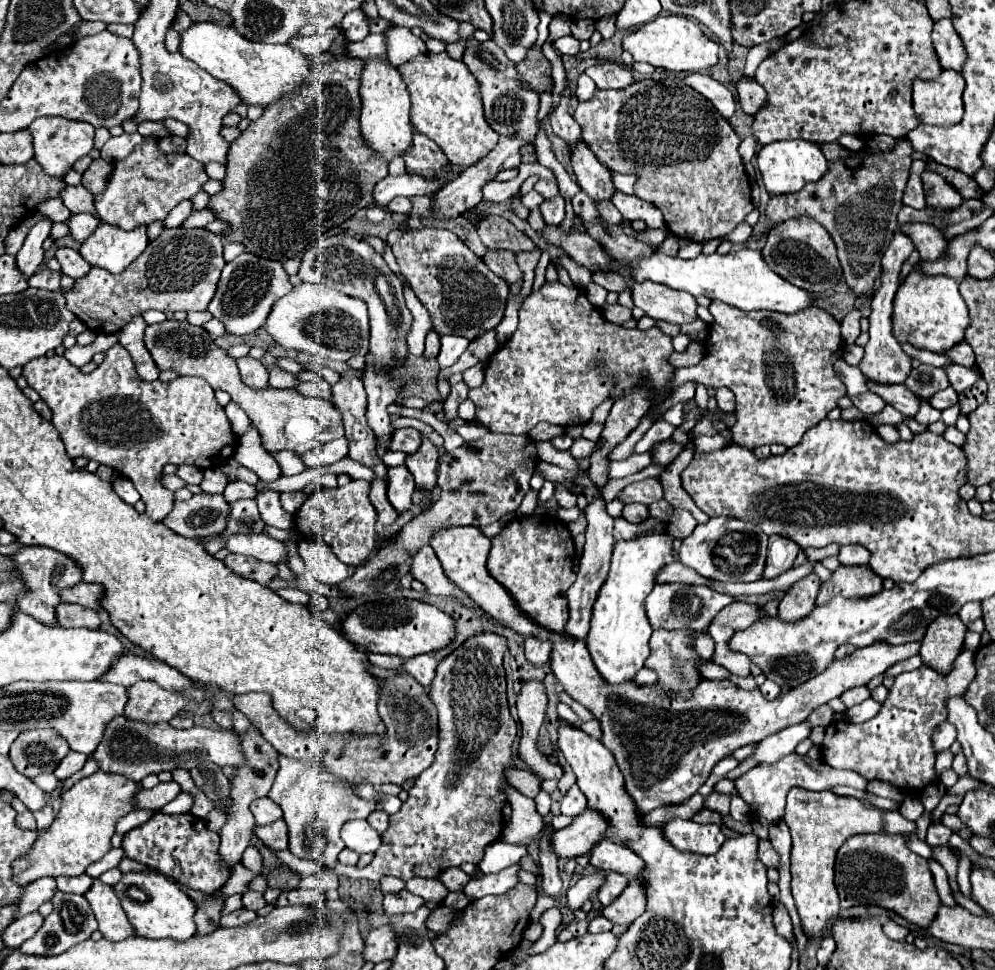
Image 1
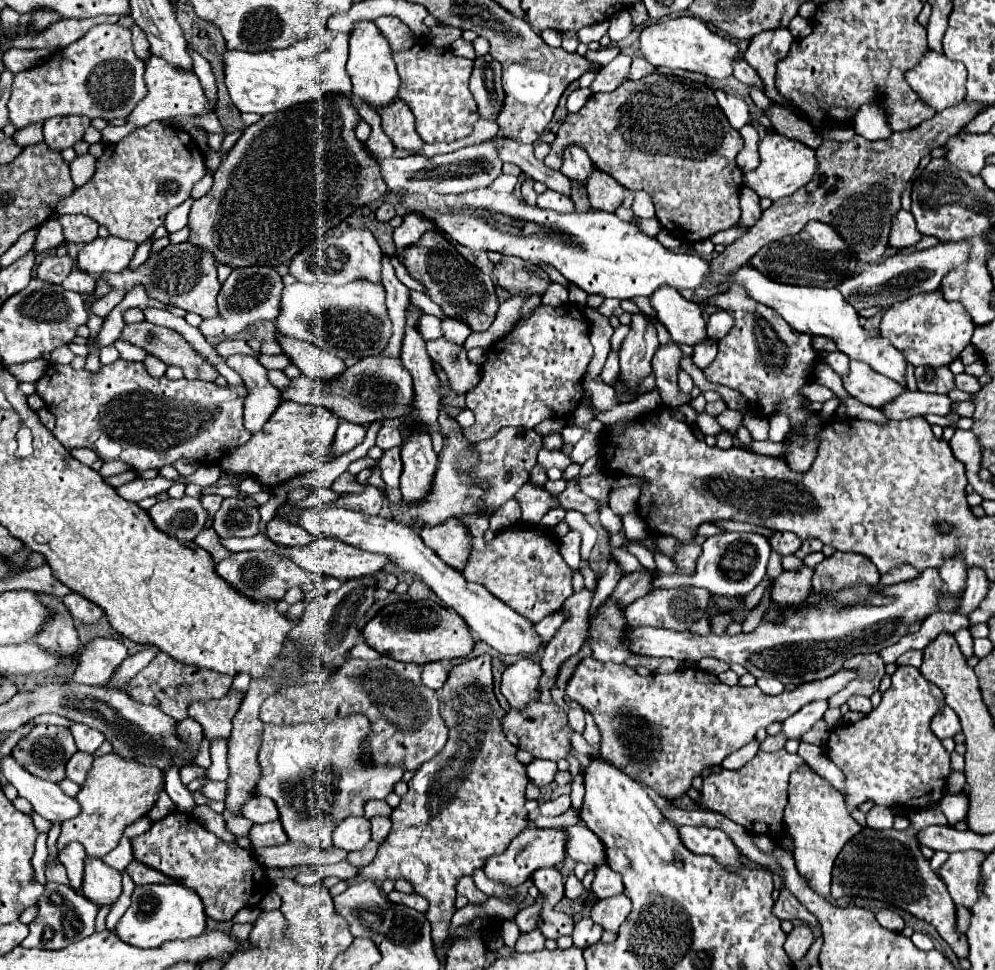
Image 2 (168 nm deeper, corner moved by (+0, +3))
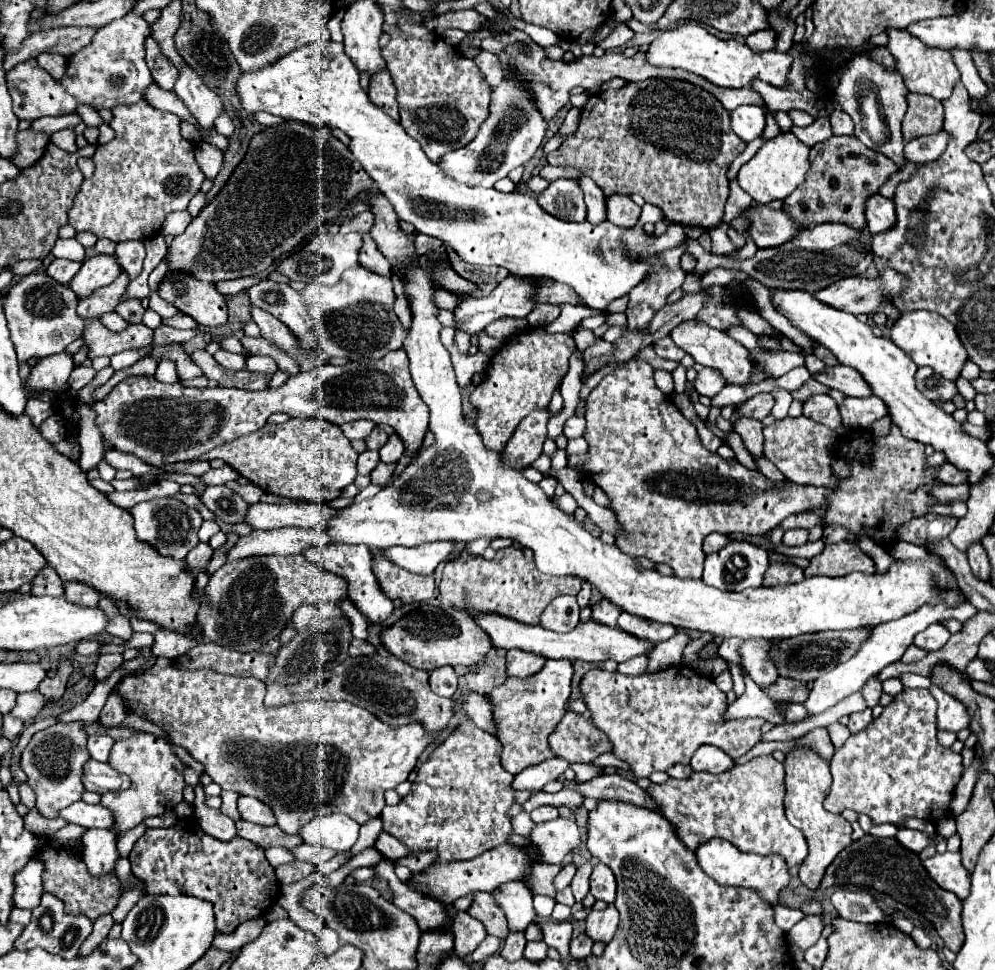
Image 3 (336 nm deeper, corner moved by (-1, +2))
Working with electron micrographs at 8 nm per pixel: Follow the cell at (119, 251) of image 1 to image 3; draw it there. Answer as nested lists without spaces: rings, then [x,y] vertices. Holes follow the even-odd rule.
[[[95,255],[83,261],[69,287],[77,293],[77,297],[87,297],[87,293],[113,283],[119,275],[121,267],[115,255]]]

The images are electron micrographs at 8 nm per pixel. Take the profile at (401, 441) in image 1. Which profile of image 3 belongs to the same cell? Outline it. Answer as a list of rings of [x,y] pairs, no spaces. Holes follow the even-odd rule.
[[[375,427],[375,429],[371,431],[371,435],[367,437],[367,449],[381,449],[381,445],[385,445],[387,439],[389,439],[389,435],[387,435],[383,429]]]

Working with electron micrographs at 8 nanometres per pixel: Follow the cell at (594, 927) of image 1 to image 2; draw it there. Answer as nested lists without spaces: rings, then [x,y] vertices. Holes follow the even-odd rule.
[[[584,916],[574,924],[574,932],[572,932],[574,946],[580,946],[580,948],[592,946],[600,940],[600,936],[602,936],[602,928],[596,922],[592,922],[592,918]]]

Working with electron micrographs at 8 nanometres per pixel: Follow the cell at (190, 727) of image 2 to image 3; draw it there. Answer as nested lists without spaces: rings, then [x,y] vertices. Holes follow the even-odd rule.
[[[199,782],[194,788],[195,793],[195,819],[199,821],[201,829],[219,839],[219,841],[231,841],[237,833],[235,833],[235,821],[225,817],[221,811],[215,811],[215,809],[209,809],[205,807],[205,793],[204,786]]]

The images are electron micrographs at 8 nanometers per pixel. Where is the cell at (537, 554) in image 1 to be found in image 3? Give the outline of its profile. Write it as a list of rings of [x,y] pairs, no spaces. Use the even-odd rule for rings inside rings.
[[[461,545],[459,555],[447,561],[443,579],[439,585],[441,597],[457,609],[467,609],[467,599],[469,599],[469,607],[475,611],[501,613],[511,619],[523,621],[527,625],[539,625],[539,617],[543,609],[555,597],[577,595],[579,589],[581,589],[581,581],[573,575],[567,575],[567,577],[543,575],[535,567],[531,549],[517,549],[517,547],[499,549],[495,559],[487,561],[485,557],[471,555],[467,551],[467,545]]]

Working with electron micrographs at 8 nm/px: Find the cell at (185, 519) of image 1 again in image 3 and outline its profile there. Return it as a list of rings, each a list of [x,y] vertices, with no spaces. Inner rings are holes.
[[[173,497],[143,501],[129,511],[135,519],[135,531],[137,531],[139,539],[153,545],[161,555],[175,557],[175,559],[185,559],[187,553],[199,543],[197,531],[203,523],[203,517],[199,515],[197,509],[191,509],[191,507],[187,507],[185,503],[181,503]]]

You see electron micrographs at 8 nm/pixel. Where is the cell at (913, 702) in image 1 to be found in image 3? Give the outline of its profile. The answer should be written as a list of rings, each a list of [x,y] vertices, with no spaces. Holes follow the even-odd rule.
[[[903,689],[887,707],[883,707],[883,713],[877,719],[873,719],[863,731],[851,735],[843,747],[835,749],[831,759],[833,785],[825,801],[825,809],[831,813],[853,809],[857,813],[869,815],[875,825],[895,823],[899,827],[903,817],[921,817],[929,821],[943,817],[953,799],[953,789],[961,777],[963,765],[959,753],[953,753],[951,749],[937,743],[935,709],[937,701],[929,689]]]

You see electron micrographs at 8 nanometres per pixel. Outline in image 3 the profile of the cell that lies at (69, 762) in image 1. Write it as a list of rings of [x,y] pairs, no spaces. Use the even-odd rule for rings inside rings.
[[[89,759],[83,765],[83,787],[95,793],[115,791],[121,787],[121,775],[115,773],[115,769],[111,769],[107,763]]]

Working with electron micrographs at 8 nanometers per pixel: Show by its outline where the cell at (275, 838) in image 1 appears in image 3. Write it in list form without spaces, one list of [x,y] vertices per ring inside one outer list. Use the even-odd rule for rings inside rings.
[[[243,819],[237,821],[237,835],[243,837],[243,839],[247,839],[247,841],[253,841],[261,849],[269,849],[269,847],[293,849],[295,845],[299,845],[303,841],[299,835],[287,835],[287,833],[283,833],[277,825],[265,827],[265,825],[247,823]]]

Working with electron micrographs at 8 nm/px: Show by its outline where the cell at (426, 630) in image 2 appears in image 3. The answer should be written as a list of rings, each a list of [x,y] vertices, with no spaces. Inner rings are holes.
[[[421,605],[403,615],[395,625],[383,629],[381,643],[397,659],[425,671],[433,671],[443,665],[475,665],[483,661],[491,649],[487,633],[483,633],[483,629],[479,629],[465,611],[435,605]]]

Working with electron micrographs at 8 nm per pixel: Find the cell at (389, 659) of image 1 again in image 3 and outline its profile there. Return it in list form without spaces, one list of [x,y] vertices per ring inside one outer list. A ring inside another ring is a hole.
[[[353,639],[353,641],[351,641],[349,655],[351,655],[351,657],[359,657],[359,655],[371,655],[371,653],[375,653],[375,651],[377,651],[375,645],[371,645],[371,643],[363,641],[363,639]]]

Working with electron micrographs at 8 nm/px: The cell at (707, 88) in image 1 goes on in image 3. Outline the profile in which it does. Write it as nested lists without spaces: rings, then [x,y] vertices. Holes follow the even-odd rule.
[[[739,105],[731,111],[731,129],[743,141],[757,139],[765,129],[765,109],[757,105]]]

